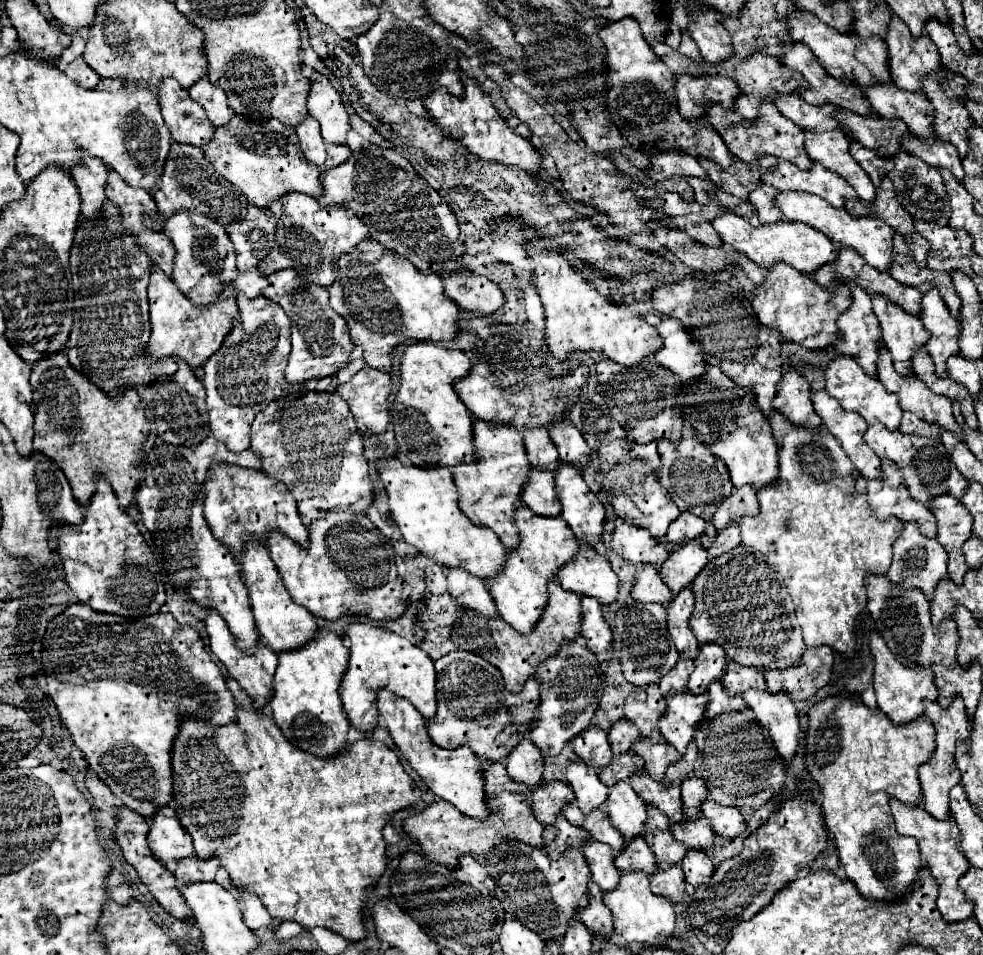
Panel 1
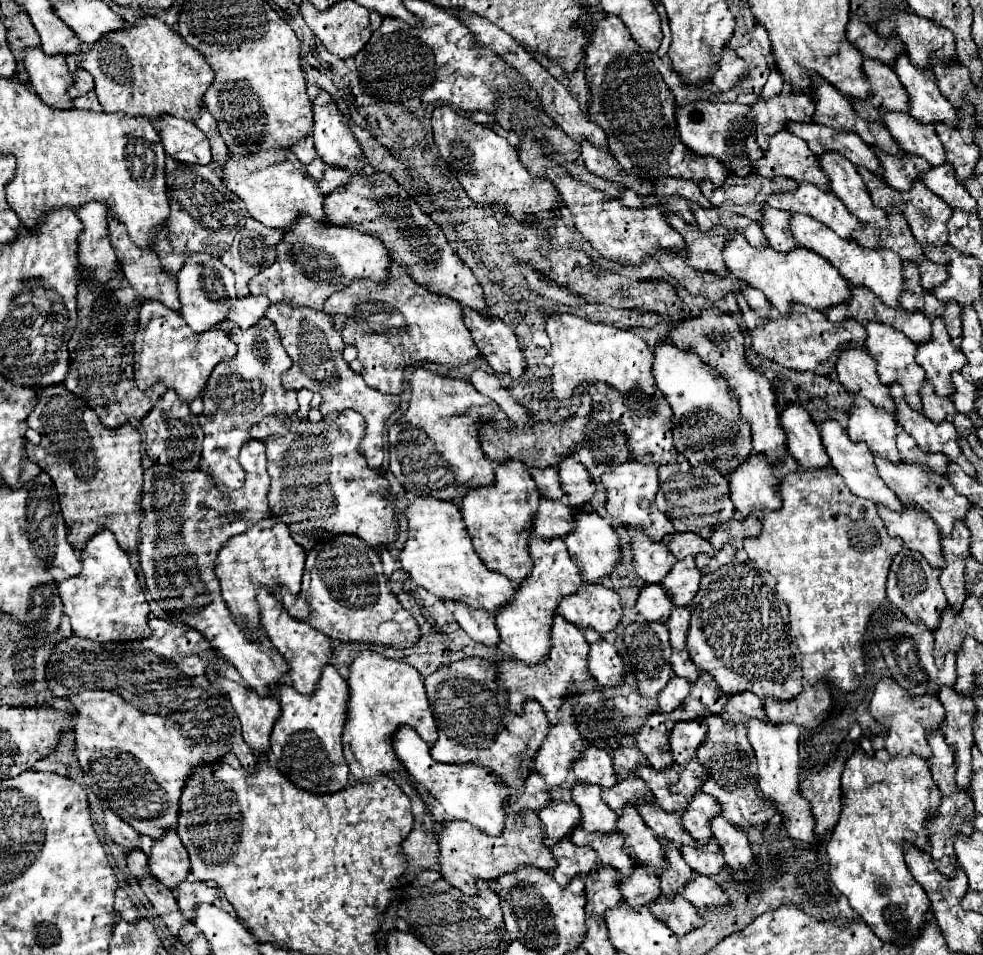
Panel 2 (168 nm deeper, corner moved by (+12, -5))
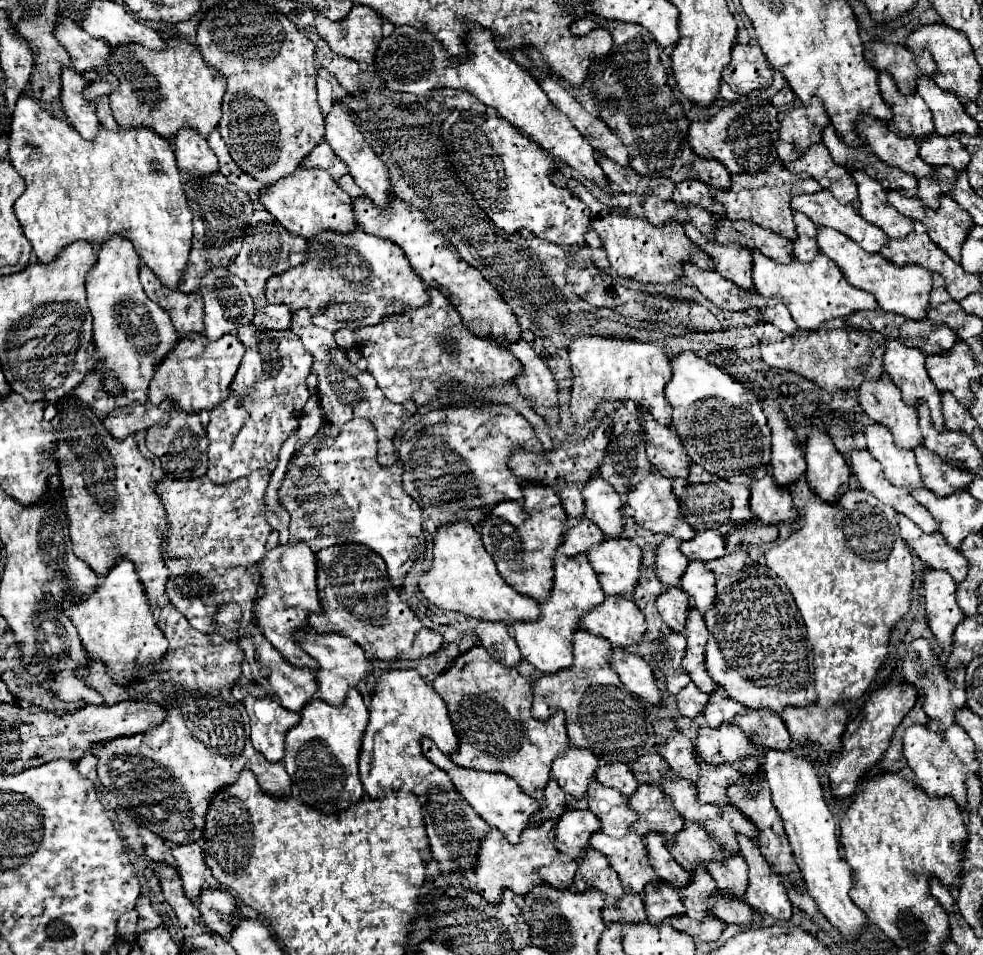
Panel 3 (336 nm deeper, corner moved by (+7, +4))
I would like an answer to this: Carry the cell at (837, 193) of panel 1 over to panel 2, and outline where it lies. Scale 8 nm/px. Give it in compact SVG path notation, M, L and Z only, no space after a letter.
M800 183L800 187L792 193L770 195L768 205L782 211L810 215L846 239L854 239L854 231L862 229L862 223L834 193L828 193L812 183Z

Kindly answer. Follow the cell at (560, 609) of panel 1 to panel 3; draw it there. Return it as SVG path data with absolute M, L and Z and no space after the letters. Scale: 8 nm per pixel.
M575 630L573 632L573 666L563 668L559 672L553 674L539 674L535 678L535 682L531 684L533 688L533 706L531 706L531 716L533 718L549 718L549 714L553 714L553 708L561 708L565 712L565 724L567 724L567 734L571 744L575 746L587 746L593 748L593 752L597 756L605 756L609 760L619 760L613 758L615 752L621 750L629 750L629 748L649 748L655 744L655 732L653 732L653 724L651 718L647 714L647 706L641 698L637 698L635 694L631 694L621 682L619 676L609 668L609 656L611 656L611 644L601 638L595 636L587 630Z

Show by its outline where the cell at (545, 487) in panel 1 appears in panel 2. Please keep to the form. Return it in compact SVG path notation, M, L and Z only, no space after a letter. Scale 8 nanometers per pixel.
M542 499L538 515L534 519L534 535L552 539L566 537L572 531L572 509L564 501Z

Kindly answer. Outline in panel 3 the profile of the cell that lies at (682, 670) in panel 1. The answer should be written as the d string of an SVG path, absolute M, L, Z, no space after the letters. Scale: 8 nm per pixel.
M689 682L679 694L677 694L677 710L681 716L693 718L697 714L701 714L701 708L705 704L705 700L709 700L709 696L705 692L701 692L693 682Z

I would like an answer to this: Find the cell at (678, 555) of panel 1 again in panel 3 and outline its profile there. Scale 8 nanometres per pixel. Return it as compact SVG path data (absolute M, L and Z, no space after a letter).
M693 560L681 576L681 588L689 596L689 606L703 614L715 600L715 574L709 572L701 560Z

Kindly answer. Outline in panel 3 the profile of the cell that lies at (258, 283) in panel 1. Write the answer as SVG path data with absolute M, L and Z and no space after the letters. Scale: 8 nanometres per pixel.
M267 304L255 308L253 324L259 330L287 330L291 326L291 312L285 304Z

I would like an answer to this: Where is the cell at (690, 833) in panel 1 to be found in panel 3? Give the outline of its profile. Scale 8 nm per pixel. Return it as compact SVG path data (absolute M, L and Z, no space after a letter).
M727 854L725 860L709 860L705 864L711 878L717 882L717 888L729 894L735 894L737 898L743 896L745 884L747 884L747 864L741 854Z

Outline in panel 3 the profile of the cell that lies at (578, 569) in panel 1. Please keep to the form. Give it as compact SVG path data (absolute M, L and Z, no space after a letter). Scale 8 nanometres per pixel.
M605 596L599 606L581 616L579 626L607 638L613 646L635 644L647 630L643 614L635 602L625 596Z

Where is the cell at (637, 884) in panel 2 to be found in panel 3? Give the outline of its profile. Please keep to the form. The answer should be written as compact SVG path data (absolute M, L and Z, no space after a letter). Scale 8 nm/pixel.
M655 882L647 884L643 892L643 904L649 922L661 922L669 916L683 914L685 910L675 888L667 882L659 882L659 886Z

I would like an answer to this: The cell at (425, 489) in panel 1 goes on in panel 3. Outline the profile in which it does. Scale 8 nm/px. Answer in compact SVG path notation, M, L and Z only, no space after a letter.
M467 518L437 526L433 534L431 568L421 574L419 588L423 596L437 608L457 610L479 620L501 620L511 626L515 620L535 620L539 612L537 600L519 594L499 576L493 558L489 556L489 552L485 552L481 544L479 532Z

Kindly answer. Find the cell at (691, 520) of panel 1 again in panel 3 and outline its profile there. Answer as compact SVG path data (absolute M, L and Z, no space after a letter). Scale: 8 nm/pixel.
M703 530L697 532L693 540L681 542L681 552L689 560L715 560L725 556L725 540L717 530Z

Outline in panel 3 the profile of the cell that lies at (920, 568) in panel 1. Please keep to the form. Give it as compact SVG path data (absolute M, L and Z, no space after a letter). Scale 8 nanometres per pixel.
M925 568L923 570L923 580L921 580L921 594L925 598L925 612L927 612L927 624L931 628L931 632L935 634L935 638L939 642L947 642L951 644L951 634L953 628L957 624L957 620L961 620L961 616L965 616L959 608L959 604L955 602L955 580L949 576L949 572L945 570L935 570L935 568Z

